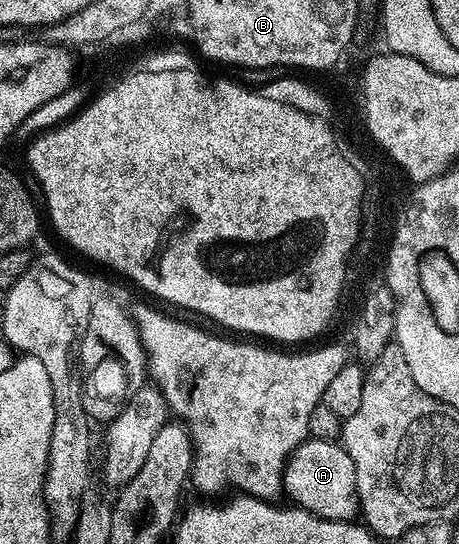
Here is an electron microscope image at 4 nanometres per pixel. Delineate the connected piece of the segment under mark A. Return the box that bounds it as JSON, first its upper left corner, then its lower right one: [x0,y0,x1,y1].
[283,441,361,521]

